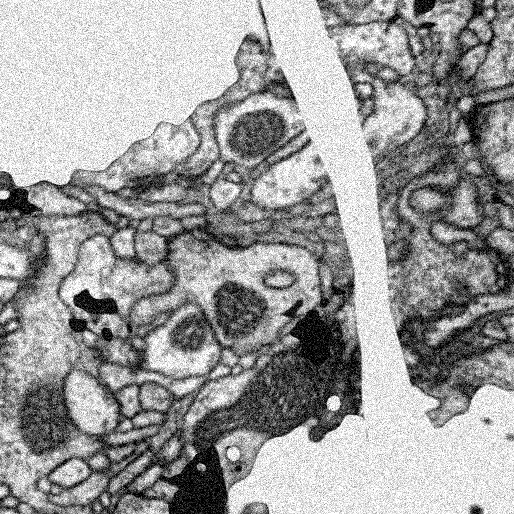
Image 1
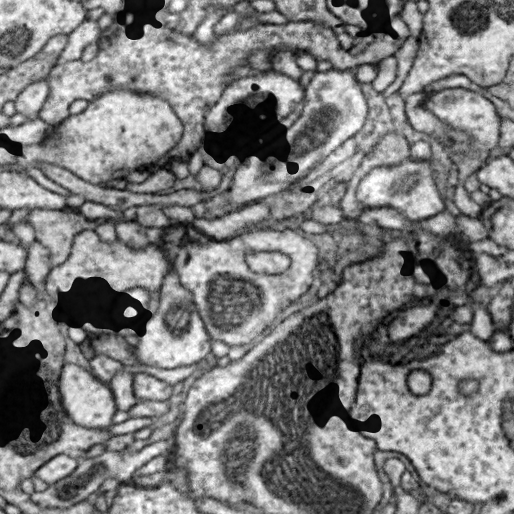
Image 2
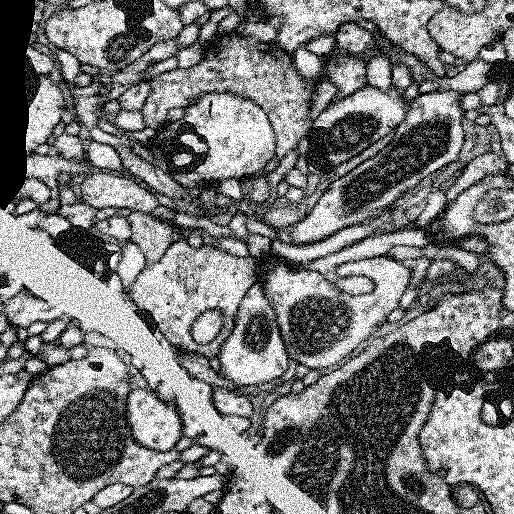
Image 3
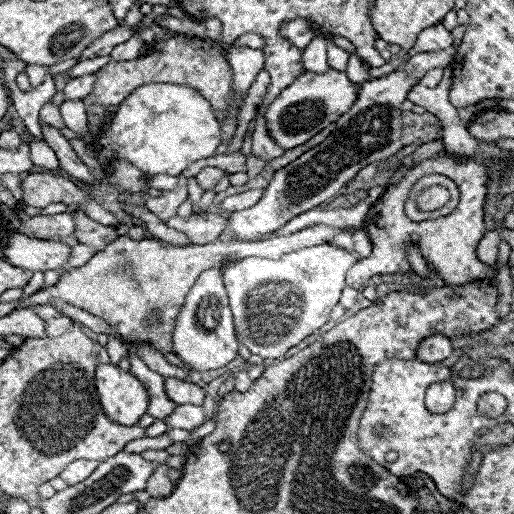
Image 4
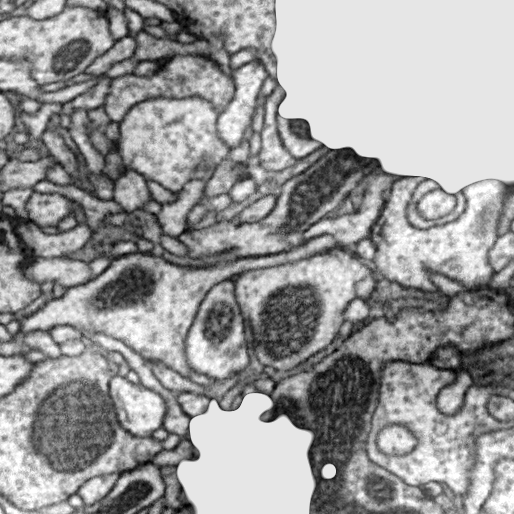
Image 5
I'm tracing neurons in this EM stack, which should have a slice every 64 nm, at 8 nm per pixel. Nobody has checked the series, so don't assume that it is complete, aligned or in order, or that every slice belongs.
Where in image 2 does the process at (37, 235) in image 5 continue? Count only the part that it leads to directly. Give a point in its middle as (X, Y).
(27, 235)

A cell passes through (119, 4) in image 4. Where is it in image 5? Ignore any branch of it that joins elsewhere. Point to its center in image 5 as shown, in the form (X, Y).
(116, 17)

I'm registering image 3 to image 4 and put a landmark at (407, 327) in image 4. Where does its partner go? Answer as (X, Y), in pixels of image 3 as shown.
(466, 336)

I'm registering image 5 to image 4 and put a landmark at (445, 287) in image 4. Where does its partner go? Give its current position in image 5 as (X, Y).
(455, 292)

